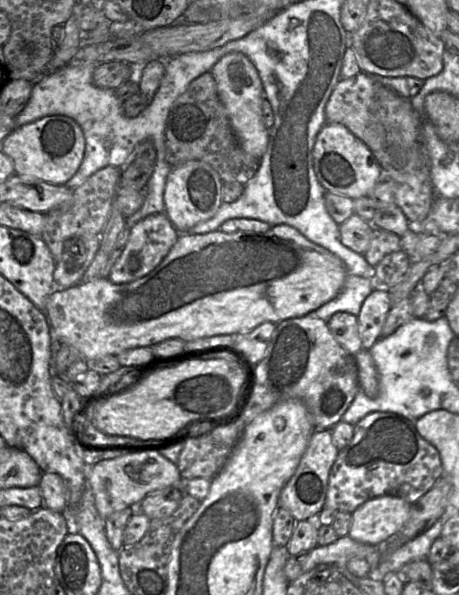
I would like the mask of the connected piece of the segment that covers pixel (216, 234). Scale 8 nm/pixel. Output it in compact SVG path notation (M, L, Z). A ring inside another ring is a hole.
M287 224L271 226L264 233L243 231L225 233L220 229L205 234L180 233L166 257L146 276L123 284L113 283L109 278L99 277L89 282L80 282L67 289L54 289L46 299L43 312L50 325L50 344L52 344L54 335L62 344L75 347L80 353L81 359L92 362L107 355L117 356L128 349L151 347L166 339L181 339L187 342L215 335L236 335L244 331L250 331L264 322L277 324L286 319L307 315L335 298L343 288L347 276L348 273L344 263L338 256L308 240L296 228Z

